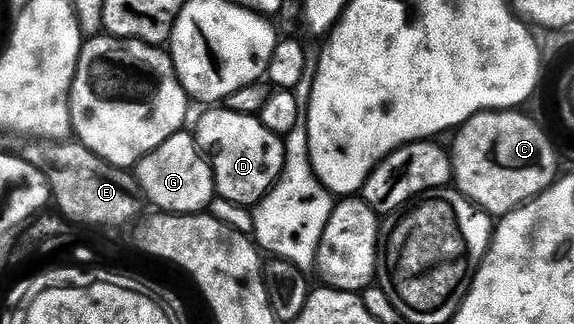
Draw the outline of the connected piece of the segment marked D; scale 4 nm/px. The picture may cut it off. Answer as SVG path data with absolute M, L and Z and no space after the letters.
M209 106L197 120L197 144L213 168L216 195L229 204L252 209L271 191L285 165L285 141L256 116L233 108Z

